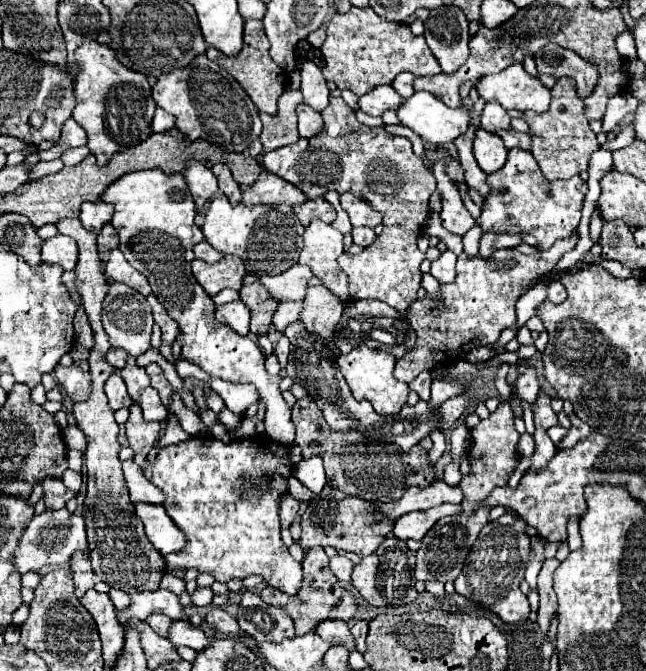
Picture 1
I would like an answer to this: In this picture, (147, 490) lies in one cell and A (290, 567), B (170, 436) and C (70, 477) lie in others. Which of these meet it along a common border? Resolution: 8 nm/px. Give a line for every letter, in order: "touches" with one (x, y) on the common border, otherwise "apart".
A: touches (156, 486)
B: apart
C: apart

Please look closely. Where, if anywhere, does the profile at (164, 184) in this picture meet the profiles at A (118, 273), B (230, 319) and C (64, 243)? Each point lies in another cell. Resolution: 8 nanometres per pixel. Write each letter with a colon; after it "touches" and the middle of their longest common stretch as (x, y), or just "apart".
A: touches (136, 268)
B: touches (227, 326)
C: apart

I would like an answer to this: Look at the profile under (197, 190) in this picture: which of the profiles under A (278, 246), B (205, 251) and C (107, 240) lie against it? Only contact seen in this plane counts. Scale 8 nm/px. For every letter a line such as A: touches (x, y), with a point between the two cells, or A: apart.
A: touches (210, 201)
B: apart
C: apart

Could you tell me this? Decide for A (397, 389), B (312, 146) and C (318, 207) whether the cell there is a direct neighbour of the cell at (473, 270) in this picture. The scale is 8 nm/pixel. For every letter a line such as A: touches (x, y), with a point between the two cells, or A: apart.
A: touches (394, 375)
B: touches (409, 306)
C: apart

